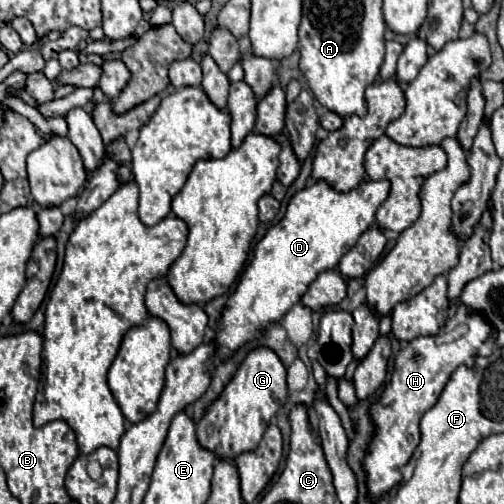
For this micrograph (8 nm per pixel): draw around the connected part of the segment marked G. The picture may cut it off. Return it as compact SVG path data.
M257 348L247 354L237 368L233 380L225 386L221 396L207 408L207 414L197 424L197 442L201 448L213 452L221 460L233 460L241 452L257 448L269 420L287 400L287 370L269 348Z

